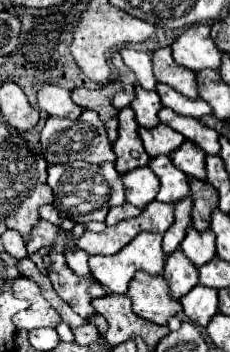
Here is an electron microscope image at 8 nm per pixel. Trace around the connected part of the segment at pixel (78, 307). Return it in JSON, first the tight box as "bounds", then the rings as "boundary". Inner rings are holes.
{"bounds":[49,231,107,321],"boundary":[[[65,231],[59,233],[57,243],[49,253],[51,265],[53,265],[53,269],[49,271],[49,279],[51,279],[57,295],[63,301],[67,301],[75,313],[79,313],[85,321],[89,321],[91,317],[97,315],[91,301],[97,299],[97,297],[105,297],[107,293],[95,279],[79,277],[67,267],[67,261],[63,257],[63,245],[69,239],[71,239],[69,233],[65,233]]]}

